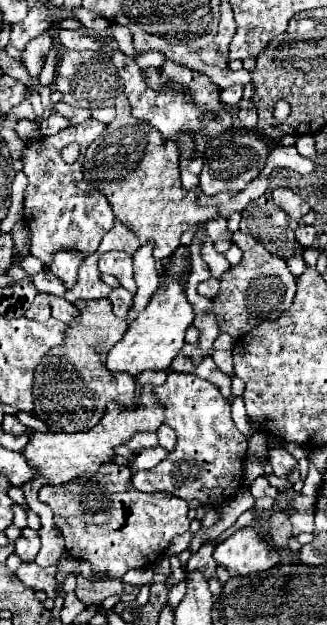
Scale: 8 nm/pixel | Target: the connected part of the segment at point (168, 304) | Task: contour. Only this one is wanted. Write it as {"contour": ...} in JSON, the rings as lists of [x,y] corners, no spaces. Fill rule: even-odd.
{"contour":[[[179,246],[175,250],[175,254],[171,256],[173,262],[171,262],[171,268],[165,276],[167,288],[153,294],[153,298],[149,300],[145,310],[139,312],[139,316],[129,322],[129,328],[127,328],[123,340],[119,340],[111,348],[111,352],[107,356],[107,368],[111,372],[127,372],[131,376],[139,376],[141,372],[147,372],[147,370],[155,370],[155,372],[157,370],[167,370],[171,360],[179,354],[179,350],[185,344],[185,340],[183,340],[185,330],[195,318],[195,314],[191,310],[191,304],[185,298],[185,292],[177,282],[179,278],[185,276],[183,270],[185,270],[187,258],[189,258],[189,250],[185,246]]]}

